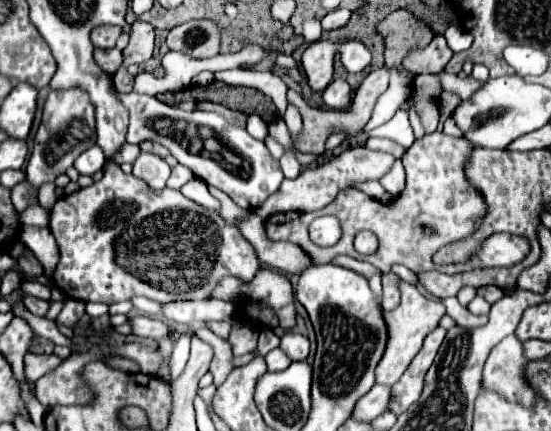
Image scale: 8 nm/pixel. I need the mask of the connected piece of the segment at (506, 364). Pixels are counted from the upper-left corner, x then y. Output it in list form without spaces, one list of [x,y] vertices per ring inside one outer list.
[[[511,334],[489,354],[483,370],[483,382],[485,386],[491,386],[499,394],[503,394],[507,400],[531,404],[535,392],[525,380],[525,366],[527,360],[523,342],[515,334]]]

